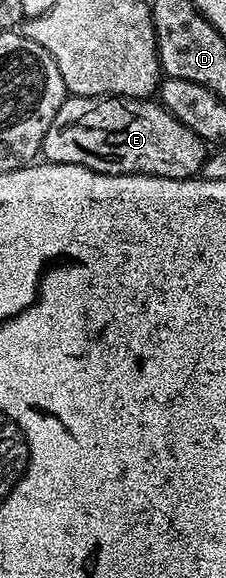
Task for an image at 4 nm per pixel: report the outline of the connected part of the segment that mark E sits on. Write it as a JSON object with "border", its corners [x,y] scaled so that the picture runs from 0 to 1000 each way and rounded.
{"border":[[[319,166],[248,190],[212,232],[195,232],[186,261],[190,279],[230,284],[350,284],[389,294],[518,304],[721,304],[832,311],[872,306],[898,296],[920,275],[916,244],[889,242],[814,211],[721,187],[681,170],[580,170],[571,166]]]}

